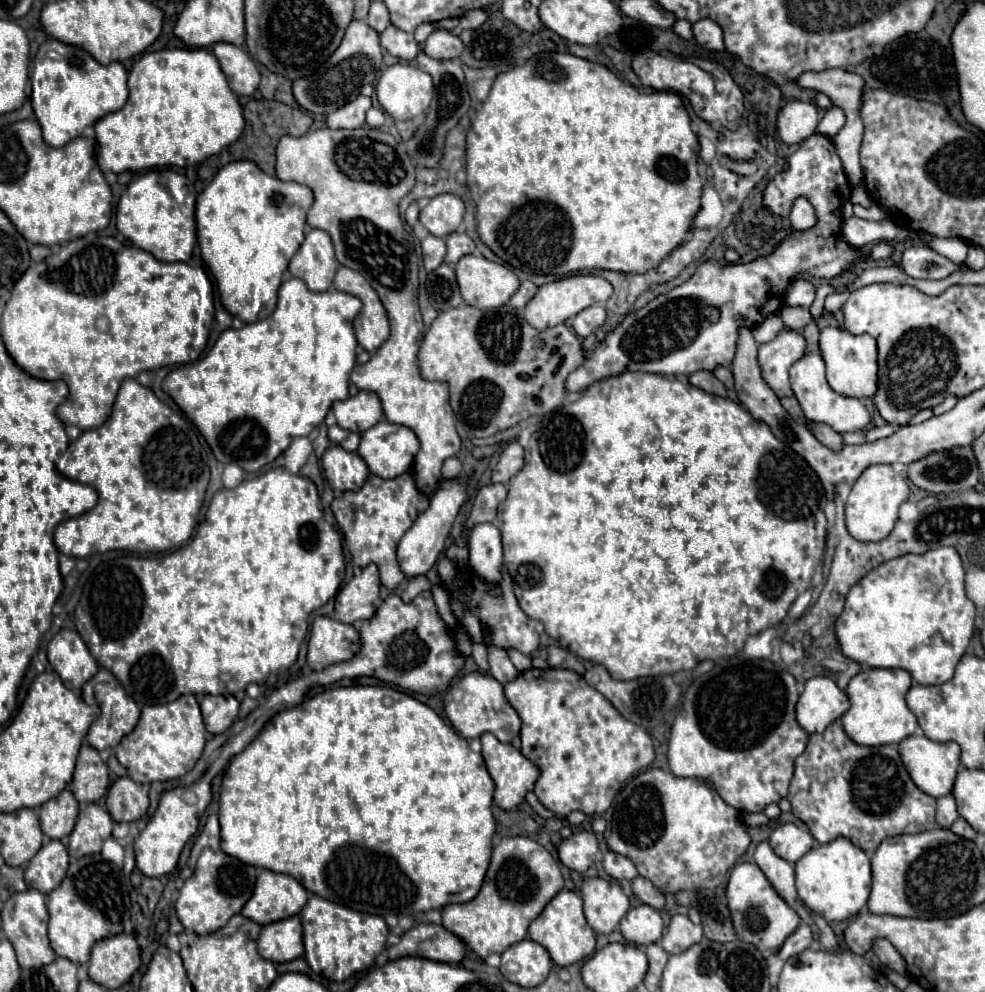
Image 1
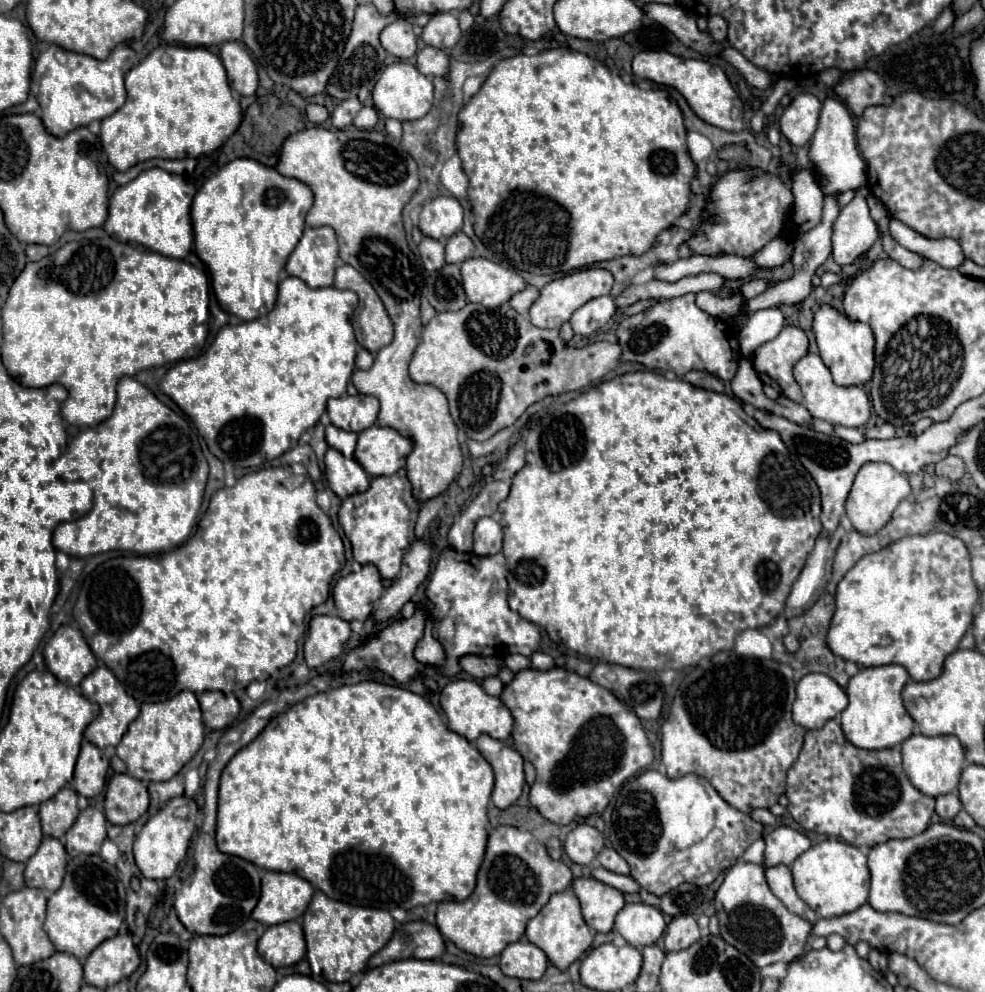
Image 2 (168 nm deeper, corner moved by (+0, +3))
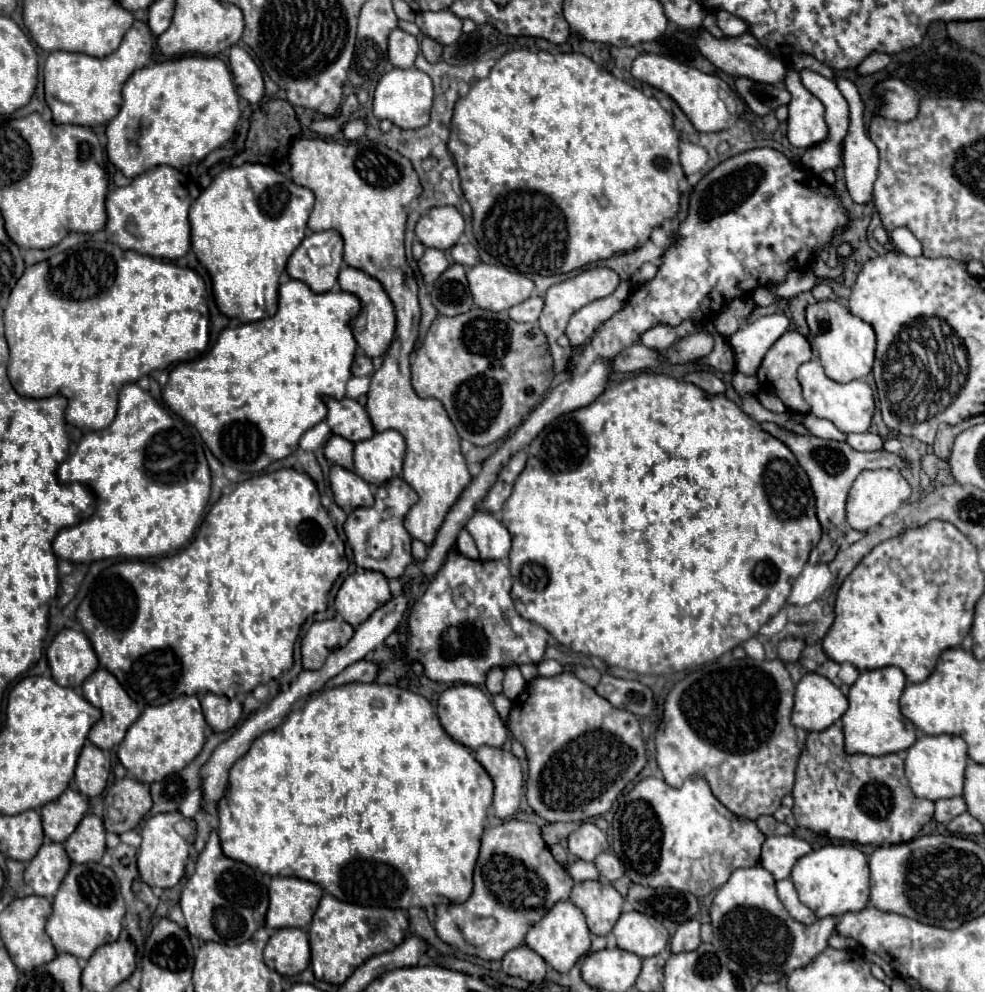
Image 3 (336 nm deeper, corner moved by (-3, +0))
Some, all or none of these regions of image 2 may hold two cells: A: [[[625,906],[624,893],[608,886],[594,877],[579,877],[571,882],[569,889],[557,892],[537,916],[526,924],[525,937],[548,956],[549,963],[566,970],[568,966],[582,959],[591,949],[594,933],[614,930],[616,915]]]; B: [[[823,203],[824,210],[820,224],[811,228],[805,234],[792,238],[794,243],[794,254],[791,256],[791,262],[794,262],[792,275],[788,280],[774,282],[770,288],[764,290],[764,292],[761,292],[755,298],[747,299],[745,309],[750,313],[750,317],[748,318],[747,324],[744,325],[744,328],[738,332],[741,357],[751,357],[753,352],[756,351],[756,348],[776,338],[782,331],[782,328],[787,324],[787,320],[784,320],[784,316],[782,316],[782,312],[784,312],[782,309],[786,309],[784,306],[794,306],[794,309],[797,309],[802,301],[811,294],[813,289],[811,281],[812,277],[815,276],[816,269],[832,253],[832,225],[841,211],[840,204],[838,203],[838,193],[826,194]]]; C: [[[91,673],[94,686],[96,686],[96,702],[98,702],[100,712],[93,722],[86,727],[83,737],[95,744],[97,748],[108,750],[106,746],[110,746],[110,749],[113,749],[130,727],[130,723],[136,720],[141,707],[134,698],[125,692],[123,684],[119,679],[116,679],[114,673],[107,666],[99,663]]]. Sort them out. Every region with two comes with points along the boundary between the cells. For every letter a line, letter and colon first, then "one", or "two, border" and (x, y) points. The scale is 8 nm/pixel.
A: two, border (569, 888), (573, 891), (579, 902), (585, 923), (594, 932)
B: two, border (782, 308), (765, 307), (750, 313)
C: one

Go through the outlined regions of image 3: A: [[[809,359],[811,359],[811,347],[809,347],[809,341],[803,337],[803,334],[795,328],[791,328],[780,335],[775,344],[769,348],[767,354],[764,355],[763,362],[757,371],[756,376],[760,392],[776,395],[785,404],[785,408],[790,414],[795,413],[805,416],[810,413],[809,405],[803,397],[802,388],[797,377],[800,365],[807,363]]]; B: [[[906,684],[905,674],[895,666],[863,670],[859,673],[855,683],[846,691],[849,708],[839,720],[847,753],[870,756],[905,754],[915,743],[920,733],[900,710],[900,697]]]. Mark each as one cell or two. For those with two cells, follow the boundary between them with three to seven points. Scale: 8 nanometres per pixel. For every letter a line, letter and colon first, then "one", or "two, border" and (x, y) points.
A: one
B: one

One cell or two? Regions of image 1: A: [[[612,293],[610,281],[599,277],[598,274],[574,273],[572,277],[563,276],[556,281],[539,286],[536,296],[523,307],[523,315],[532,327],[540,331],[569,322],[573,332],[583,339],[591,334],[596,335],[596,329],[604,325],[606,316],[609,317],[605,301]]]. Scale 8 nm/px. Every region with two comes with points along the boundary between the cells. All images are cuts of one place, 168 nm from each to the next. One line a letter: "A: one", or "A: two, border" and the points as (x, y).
A: two, border (604, 304), (594, 303), (586, 306), (568, 321)

